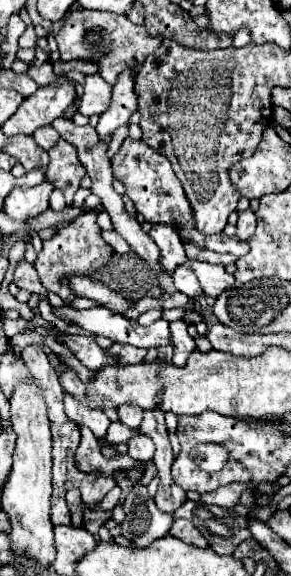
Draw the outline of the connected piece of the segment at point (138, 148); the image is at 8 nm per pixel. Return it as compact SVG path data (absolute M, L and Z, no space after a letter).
M125 138L125 142L115 152L111 162L113 162L113 176L127 188L127 196L135 202L137 212L143 214L143 218L149 224L171 224L171 226L175 226L175 230L179 230L177 234L179 234L181 242L191 242L191 244L205 248L205 250L213 250L213 252L221 252L221 254L233 254L233 256L247 254L249 244L235 238L235 236L199 234L199 230L195 226L195 218L191 214L191 204L187 202L187 196L183 192L179 178L175 176L175 172L171 168L171 162L163 154L151 150L143 140Z

